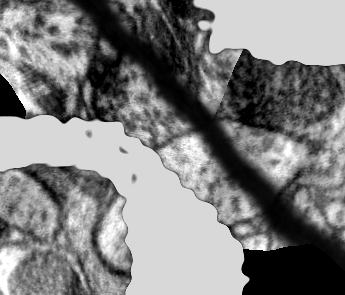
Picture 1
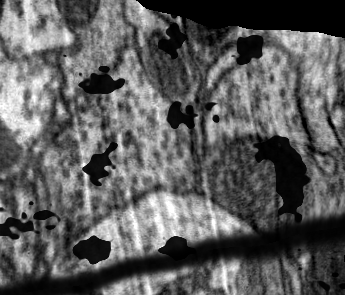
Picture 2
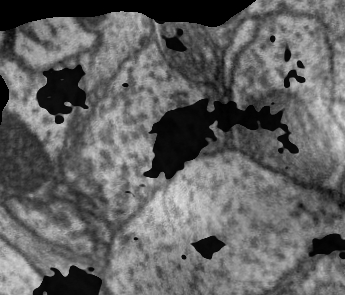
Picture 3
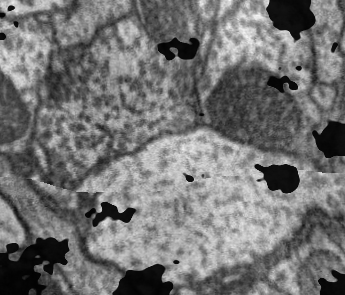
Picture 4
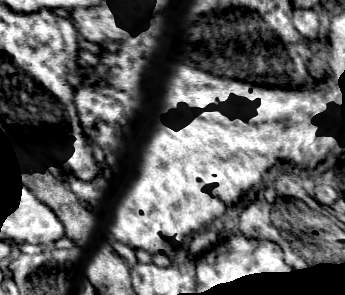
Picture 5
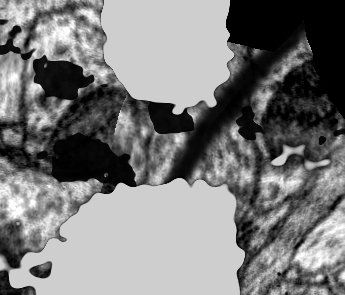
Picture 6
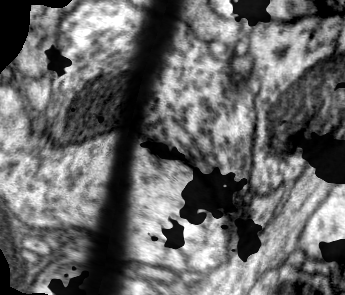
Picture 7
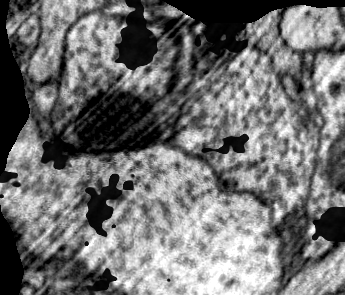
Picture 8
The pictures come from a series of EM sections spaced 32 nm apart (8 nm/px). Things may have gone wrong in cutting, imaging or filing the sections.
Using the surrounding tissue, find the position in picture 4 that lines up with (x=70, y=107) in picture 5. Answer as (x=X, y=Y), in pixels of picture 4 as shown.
(x=33, y=116)

